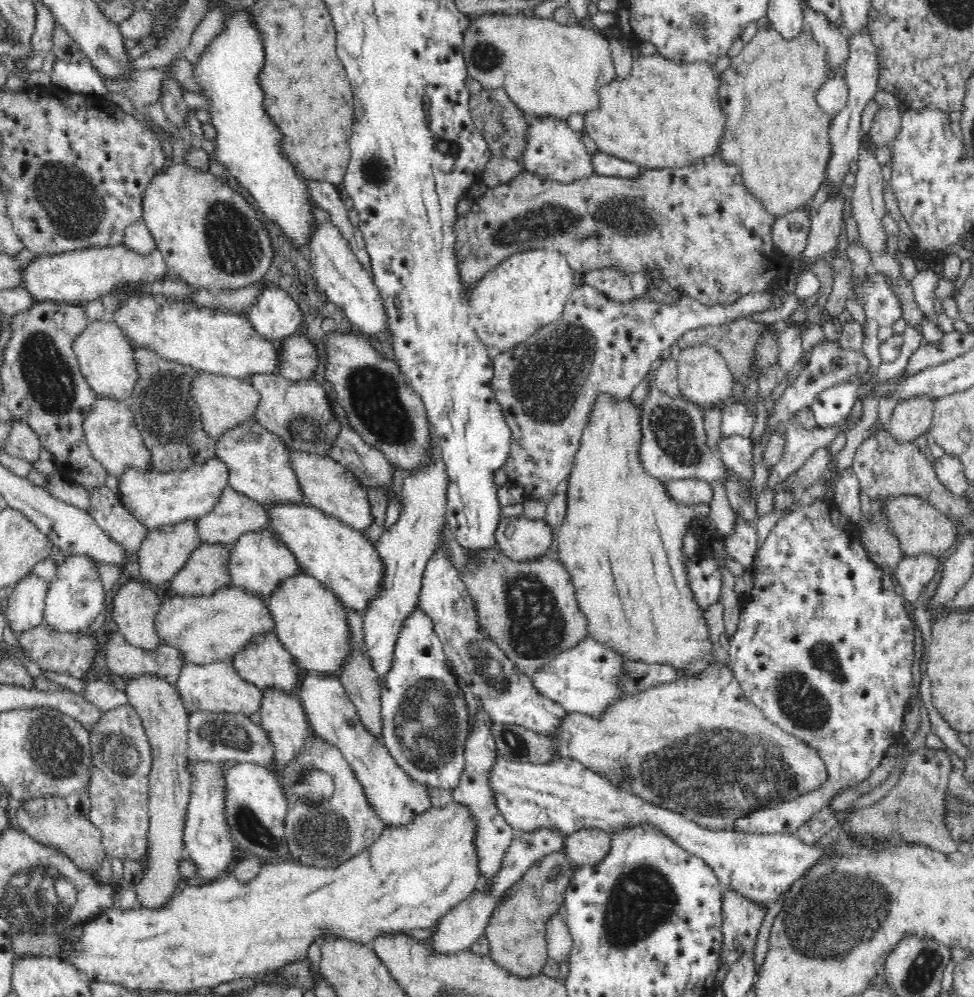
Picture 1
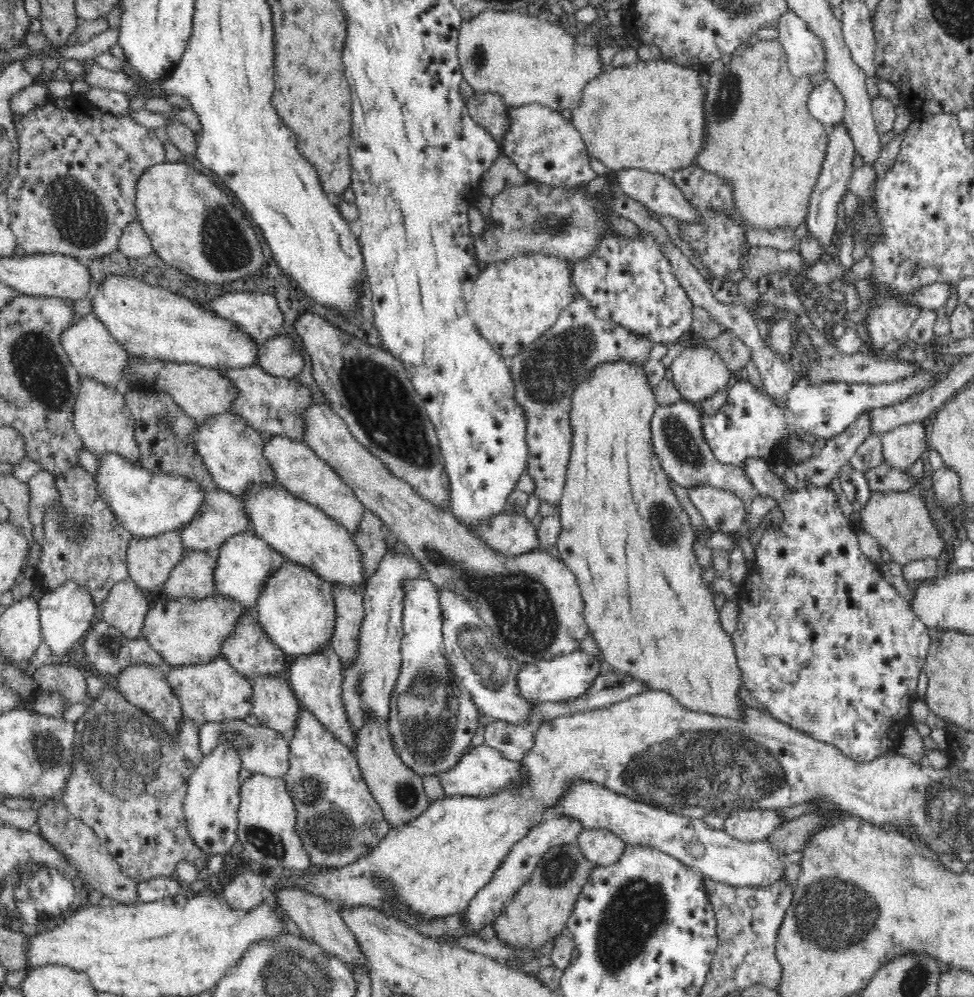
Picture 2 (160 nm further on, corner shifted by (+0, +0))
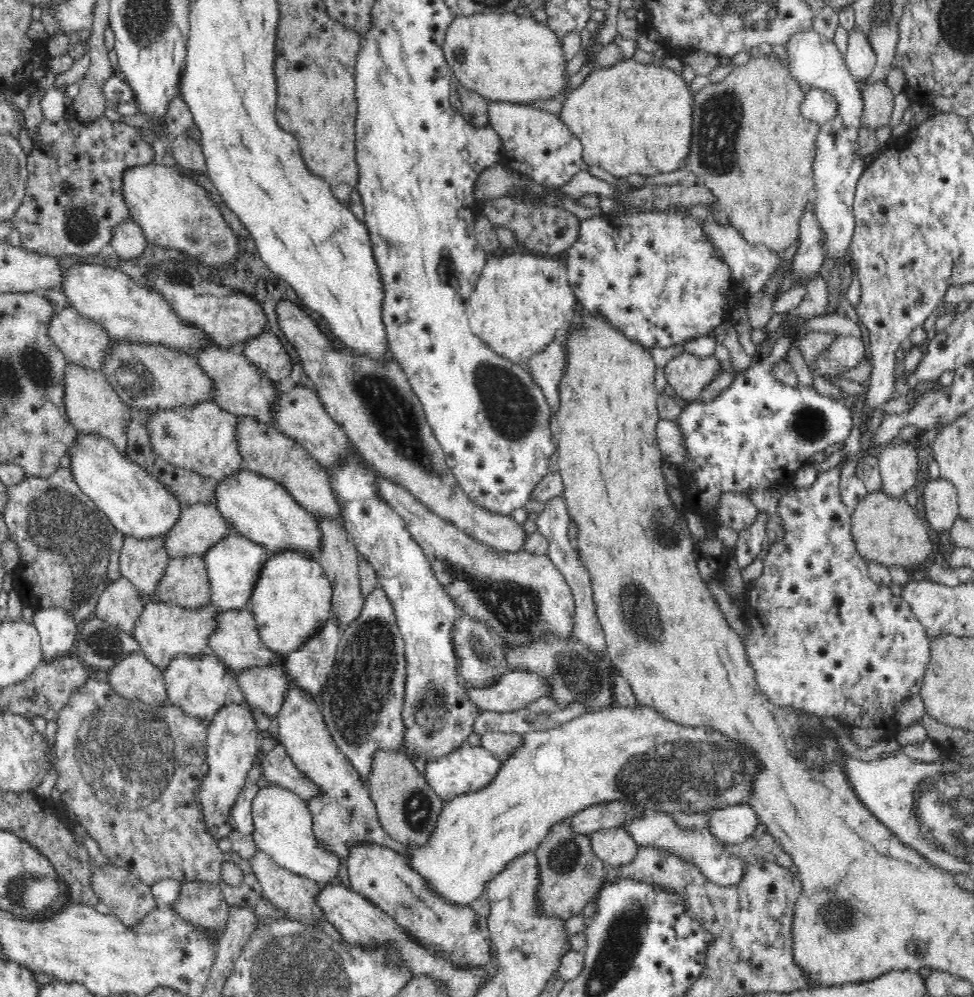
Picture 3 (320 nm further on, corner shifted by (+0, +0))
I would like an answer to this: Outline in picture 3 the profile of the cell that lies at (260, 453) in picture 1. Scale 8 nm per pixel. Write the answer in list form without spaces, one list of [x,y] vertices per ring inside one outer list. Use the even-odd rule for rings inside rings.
[[[213,401],[197,404],[191,409],[158,409],[148,423],[153,450],[170,464],[174,463],[217,483],[244,469],[245,461],[239,439],[236,438],[238,417],[224,411]]]

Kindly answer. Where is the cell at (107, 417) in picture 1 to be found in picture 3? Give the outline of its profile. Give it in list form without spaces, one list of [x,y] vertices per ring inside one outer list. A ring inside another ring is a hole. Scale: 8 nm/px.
[[[69,363],[66,366],[64,405],[71,425],[84,436],[109,440],[116,449],[126,454],[128,449],[127,428],[132,422],[130,406],[113,390],[110,379],[100,370]]]

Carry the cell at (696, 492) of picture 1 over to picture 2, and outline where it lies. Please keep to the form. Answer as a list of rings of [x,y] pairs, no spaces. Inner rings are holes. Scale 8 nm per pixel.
[[[696,485],[688,487],[686,494],[713,531],[730,534],[745,525],[748,507],[734,493],[712,485]]]

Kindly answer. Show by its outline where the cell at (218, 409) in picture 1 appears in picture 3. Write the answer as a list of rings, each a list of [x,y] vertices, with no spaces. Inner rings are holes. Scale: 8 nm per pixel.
[[[114,342],[111,358],[102,366],[102,372],[107,375],[113,390],[126,404],[143,409],[191,409],[197,404],[212,401],[218,391],[217,384],[202,369],[195,356],[168,351],[164,347],[153,345],[130,345],[129,343]]]

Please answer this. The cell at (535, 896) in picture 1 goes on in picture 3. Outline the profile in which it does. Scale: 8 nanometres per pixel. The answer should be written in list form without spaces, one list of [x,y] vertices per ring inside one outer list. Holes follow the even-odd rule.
[[[566,822],[556,824],[546,838],[534,850],[538,870],[538,884],[535,890],[535,909],[533,913],[545,918],[557,918],[561,922],[570,920],[572,916],[583,913],[588,902],[595,896],[606,877],[606,866],[594,857],[589,836],[576,835],[566,827]]]

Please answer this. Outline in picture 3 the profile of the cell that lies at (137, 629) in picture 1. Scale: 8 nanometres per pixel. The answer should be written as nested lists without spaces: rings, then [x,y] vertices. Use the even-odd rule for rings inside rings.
[[[119,578],[102,592],[95,606],[98,618],[116,626],[122,632],[132,634],[144,610],[142,594],[127,578]]]

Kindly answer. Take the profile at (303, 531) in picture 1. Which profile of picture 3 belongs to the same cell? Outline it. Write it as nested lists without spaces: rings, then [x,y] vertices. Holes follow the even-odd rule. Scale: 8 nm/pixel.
[[[242,470],[217,483],[215,498],[220,513],[231,522],[235,533],[266,547],[269,553],[296,552],[318,558],[323,549],[320,516],[306,510],[275,480],[250,470]]]

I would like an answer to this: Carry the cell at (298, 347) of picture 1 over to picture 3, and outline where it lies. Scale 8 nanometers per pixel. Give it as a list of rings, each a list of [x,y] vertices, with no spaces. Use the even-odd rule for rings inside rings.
[[[264,332],[252,341],[242,344],[239,350],[248,361],[260,368],[267,378],[279,382],[290,377],[294,362],[278,336]]]

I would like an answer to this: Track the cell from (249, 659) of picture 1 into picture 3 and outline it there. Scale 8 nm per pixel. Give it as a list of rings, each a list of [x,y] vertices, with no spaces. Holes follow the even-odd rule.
[[[249,607],[221,611],[218,628],[216,628],[216,632],[212,634],[208,646],[235,674],[242,672],[242,670],[248,670],[248,668],[256,669],[262,666],[272,666],[272,664],[274,664],[274,658],[276,658],[274,651],[270,650],[270,648],[262,642],[256,626],[254,613]]]

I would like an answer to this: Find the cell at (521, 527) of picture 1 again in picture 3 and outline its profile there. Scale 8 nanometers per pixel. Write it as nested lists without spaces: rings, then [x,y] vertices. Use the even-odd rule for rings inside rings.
[[[280,302],[277,312],[280,329],[296,349],[305,374],[316,384],[315,394],[321,398],[330,416],[342,425],[362,459],[376,465],[380,473],[408,489],[434,514],[455,524],[462,532],[480,543],[506,553],[518,553],[523,550],[527,540],[526,532],[511,515],[501,515],[481,509],[469,501],[460,490],[455,476],[446,463],[441,445],[426,419],[426,413],[418,395],[413,392],[402,365],[391,353],[384,356],[382,360],[377,360],[377,358],[370,358],[368,354],[354,354],[349,349],[336,350],[336,342],[332,342],[332,338],[328,338],[326,332],[320,330],[318,322],[312,320],[312,316],[300,310],[294,303]]]

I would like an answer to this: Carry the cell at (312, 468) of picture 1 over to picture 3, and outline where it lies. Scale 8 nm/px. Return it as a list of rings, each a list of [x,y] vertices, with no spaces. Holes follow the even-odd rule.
[[[238,417],[238,430],[244,468],[280,483],[306,510],[330,520],[342,521],[343,506],[336,497],[331,474],[298,441],[285,435],[276,425],[258,424],[251,418]]]

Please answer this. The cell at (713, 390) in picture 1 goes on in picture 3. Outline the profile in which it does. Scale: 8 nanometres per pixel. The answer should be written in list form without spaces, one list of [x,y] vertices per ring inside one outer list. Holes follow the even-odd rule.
[[[682,353],[676,356],[673,360],[670,360],[666,366],[664,366],[664,373],[667,383],[672,387],[677,396],[684,400],[698,400],[703,394],[703,391],[716,379],[721,376],[721,369],[726,367],[723,363],[718,361],[714,355],[706,358],[700,358],[698,356]]]

